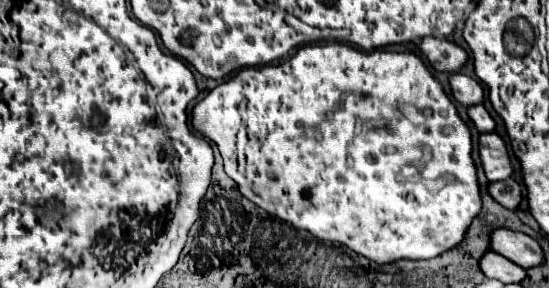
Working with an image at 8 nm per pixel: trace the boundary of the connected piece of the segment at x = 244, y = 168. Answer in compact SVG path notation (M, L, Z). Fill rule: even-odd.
M343 42L303 45L297 49L297 53L289 61L278 65L241 69L233 79L215 87L203 101L199 101L193 107L191 121L193 121L193 127L201 135L205 135L207 139L213 139L217 143L217 147L223 155L223 161L225 161L225 173L239 185L239 191L249 201L253 201L257 207L265 209L267 213L271 213L299 229L313 233L317 239L339 241L339 243L347 245L349 249L353 249L355 253L359 253L375 263L389 263L389 261L397 261L397 259L433 259L463 241L469 221L461 221L461 217L467 217L461 213L467 213L469 201L473 203L473 217L477 217L481 211L477 169L471 159L471 133L469 133L467 125L461 121L461 117L457 115L457 109L451 103L451 99L445 95L443 87L433 79L433 75L425 67L425 63L417 55L413 55L413 52L371 51L367 53ZM407 103L415 105L419 111L431 109L431 115L425 119L425 123L413 125L401 113L401 105L407 105Z

